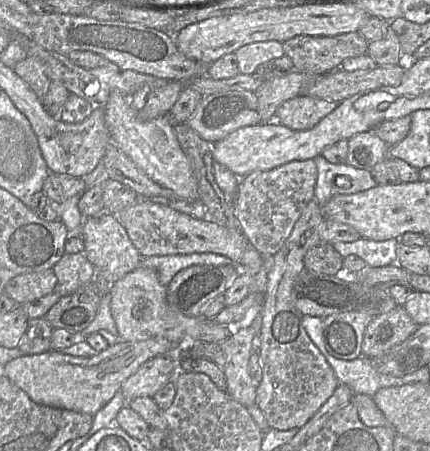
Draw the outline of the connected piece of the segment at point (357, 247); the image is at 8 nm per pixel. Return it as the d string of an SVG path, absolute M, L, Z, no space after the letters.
M360 238L354 242L335 242L333 248L343 257L357 255L368 267L384 267L397 262L398 239L374 241Z

